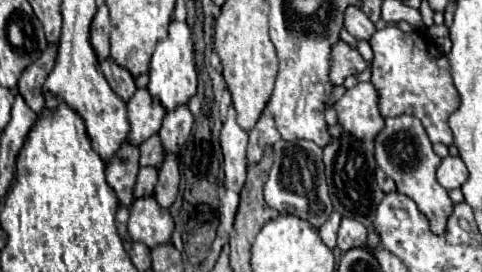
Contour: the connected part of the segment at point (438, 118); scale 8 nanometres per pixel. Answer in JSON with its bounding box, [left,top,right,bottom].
[369,26,459,146]

